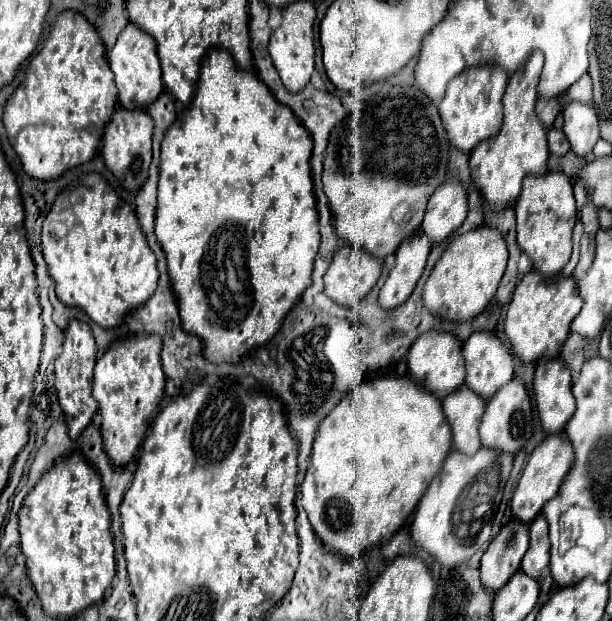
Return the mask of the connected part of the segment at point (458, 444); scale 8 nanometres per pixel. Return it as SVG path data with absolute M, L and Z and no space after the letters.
M460 386L442 400L444 414L452 426L452 446L464 454L474 454L480 448L478 424L484 414L484 398Z

